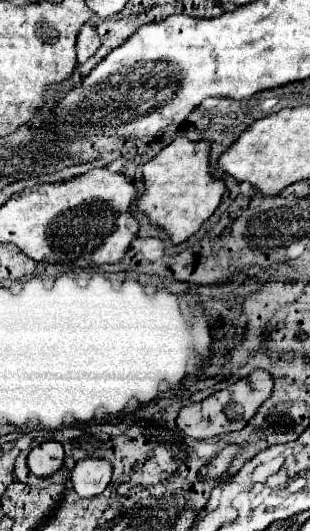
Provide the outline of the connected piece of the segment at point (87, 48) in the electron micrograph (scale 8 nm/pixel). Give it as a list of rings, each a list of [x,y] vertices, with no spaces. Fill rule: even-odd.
[[[85,25],[81,29],[81,35],[77,39],[77,61],[79,63],[85,63],[91,55],[95,55],[95,51],[101,47],[101,39],[95,31],[95,27],[91,25]]]

